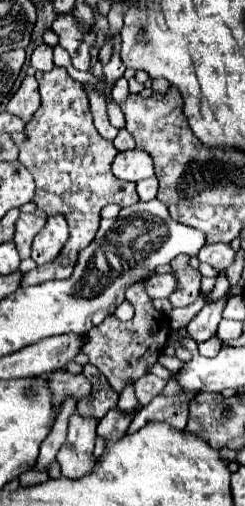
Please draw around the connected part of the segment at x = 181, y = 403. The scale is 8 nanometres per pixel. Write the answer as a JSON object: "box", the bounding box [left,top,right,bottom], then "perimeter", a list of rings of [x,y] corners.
{"box":[129,390,195,432],"perimeter":[[[181,390],[177,396],[163,396],[159,394],[151,404],[143,406],[137,416],[133,418],[129,432],[137,432],[139,428],[143,428],[147,422],[159,420],[159,422],[167,422],[177,430],[183,430],[187,424],[187,412],[189,412],[189,402],[195,394]]]}

